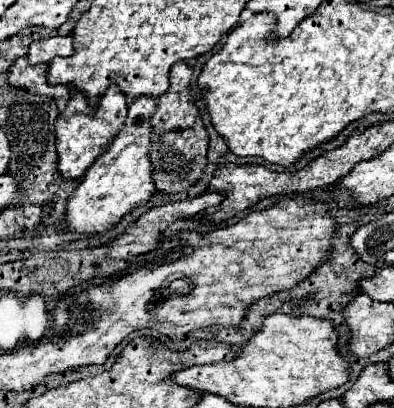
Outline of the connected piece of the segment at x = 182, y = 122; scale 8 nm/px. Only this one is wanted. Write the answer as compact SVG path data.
M177 62L169 74L169 90L159 96L157 110L151 118L151 150L149 158L153 164L153 184L157 196L181 194L193 188L207 168L207 146L209 136L201 122L199 110L191 94L191 68L185 62Z

